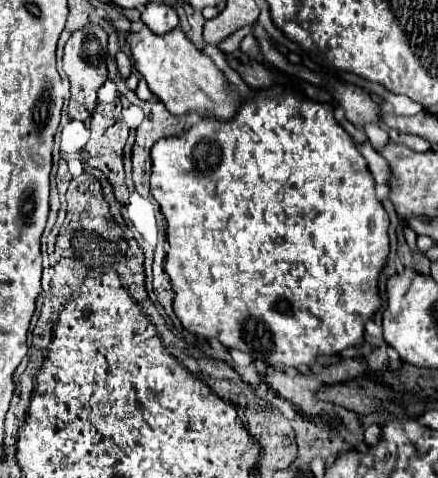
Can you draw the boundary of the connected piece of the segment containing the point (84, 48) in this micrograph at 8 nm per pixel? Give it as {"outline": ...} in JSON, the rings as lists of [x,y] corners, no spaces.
{"outline":[[[89,24],[85,28],[79,28],[71,34],[71,38],[65,44],[65,54],[63,54],[63,70],[69,76],[71,82],[71,102],[69,102],[69,116],[73,120],[87,120],[95,106],[97,106],[97,90],[105,84],[107,80],[107,32],[97,26]]]}

